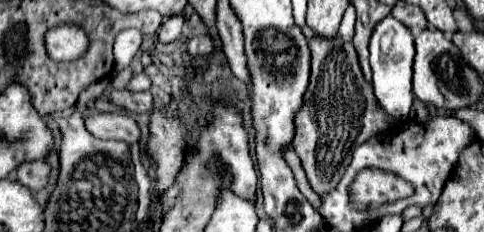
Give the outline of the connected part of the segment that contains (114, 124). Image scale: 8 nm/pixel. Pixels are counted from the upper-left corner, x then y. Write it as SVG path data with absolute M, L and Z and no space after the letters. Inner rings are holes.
M102 113L86 117L86 129L98 139L116 139L126 141L128 145L140 141L140 129L136 121L128 115L114 115L114 113Z

